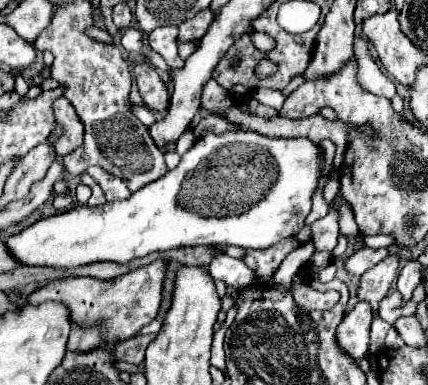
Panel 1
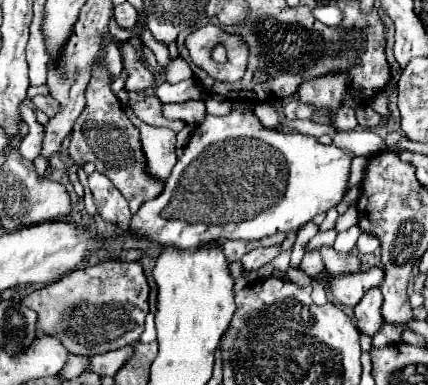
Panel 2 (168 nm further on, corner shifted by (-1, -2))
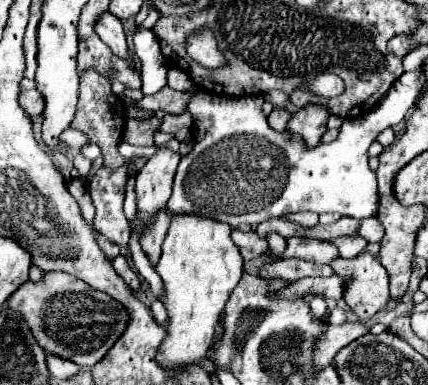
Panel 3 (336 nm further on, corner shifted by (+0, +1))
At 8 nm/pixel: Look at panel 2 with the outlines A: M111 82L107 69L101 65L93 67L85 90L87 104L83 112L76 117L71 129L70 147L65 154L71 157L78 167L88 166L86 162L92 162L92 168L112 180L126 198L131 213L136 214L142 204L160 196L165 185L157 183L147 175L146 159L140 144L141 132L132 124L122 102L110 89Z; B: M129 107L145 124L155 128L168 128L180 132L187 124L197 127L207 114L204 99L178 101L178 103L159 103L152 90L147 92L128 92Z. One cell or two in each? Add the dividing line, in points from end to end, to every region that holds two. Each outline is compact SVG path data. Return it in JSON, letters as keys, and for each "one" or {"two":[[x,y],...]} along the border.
{"A":"one","B":{"two":[[162,103],[161,113],[165,117],[182,120],[187,123]]}}

